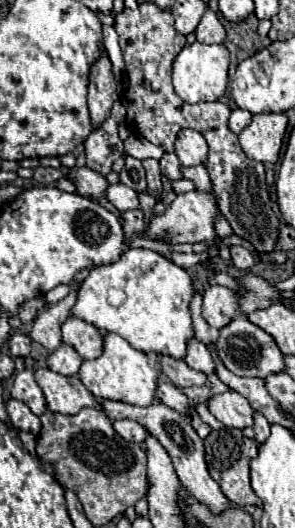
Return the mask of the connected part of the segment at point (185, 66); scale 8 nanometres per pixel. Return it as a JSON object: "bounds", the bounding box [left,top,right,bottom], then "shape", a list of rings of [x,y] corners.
{"bounds":[173,42,229,104],"shape":[[[193,42],[191,46],[185,46],[173,62],[173,88],[189,104],[215,102],[225,94],[227,66],[229,66],[229,52],[223,44],[207,46],[201,42]]]}

